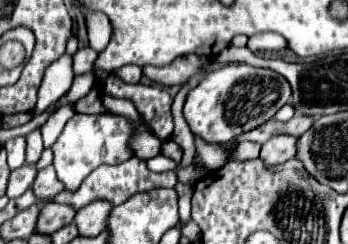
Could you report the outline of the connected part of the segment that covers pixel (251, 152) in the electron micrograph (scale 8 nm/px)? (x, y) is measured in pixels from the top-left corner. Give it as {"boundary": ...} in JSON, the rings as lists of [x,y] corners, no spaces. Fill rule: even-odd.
{"boundary":[[[241,142],[241,144],[233,150],[233,154],[229,154],[227,164],[229,164],[229,162],[239,162],[239,160],[255,160],[255,158],[259,156],[259,150],[261,150],[259,144]]]}

